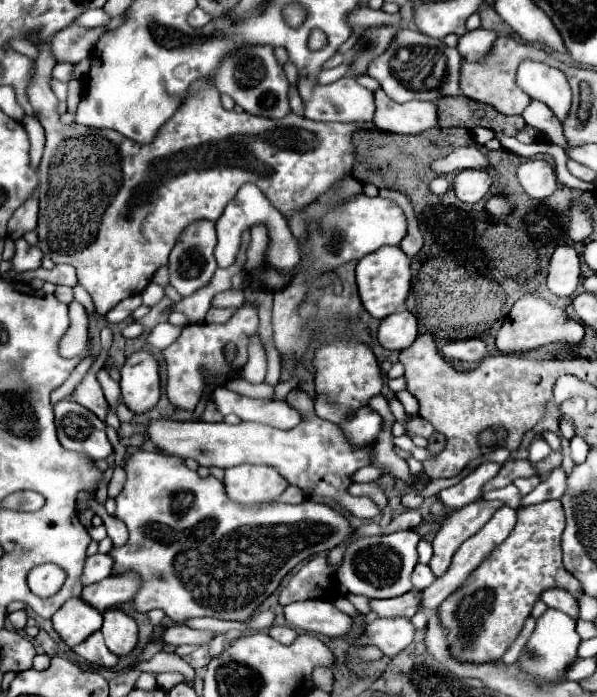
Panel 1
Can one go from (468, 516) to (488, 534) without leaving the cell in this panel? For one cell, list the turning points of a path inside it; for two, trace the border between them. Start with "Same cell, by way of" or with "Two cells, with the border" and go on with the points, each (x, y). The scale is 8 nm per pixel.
Two cells, with the border (438, 578), (444, 575), (445, 571), (449, 568), (451, 559), (455, 551), (461, 546), (461, 543), (475, 535), (501, 507), (506, 506)

